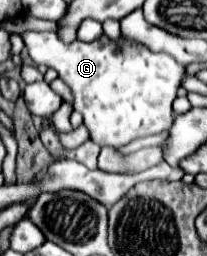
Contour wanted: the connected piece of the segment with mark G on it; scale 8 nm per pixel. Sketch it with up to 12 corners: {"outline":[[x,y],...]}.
{"outline":[[21,34],[99,146],[167,130],[187,70],[131,40]]}

